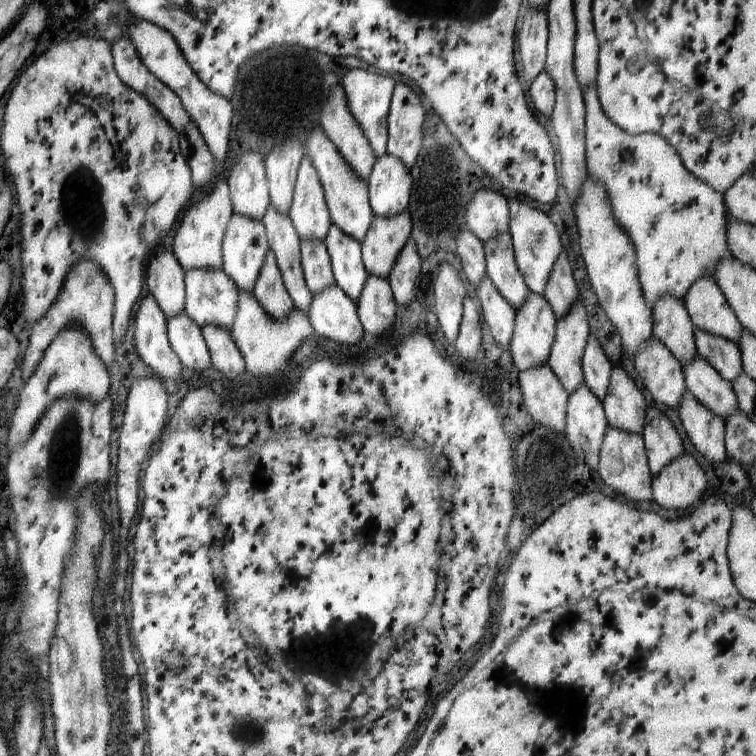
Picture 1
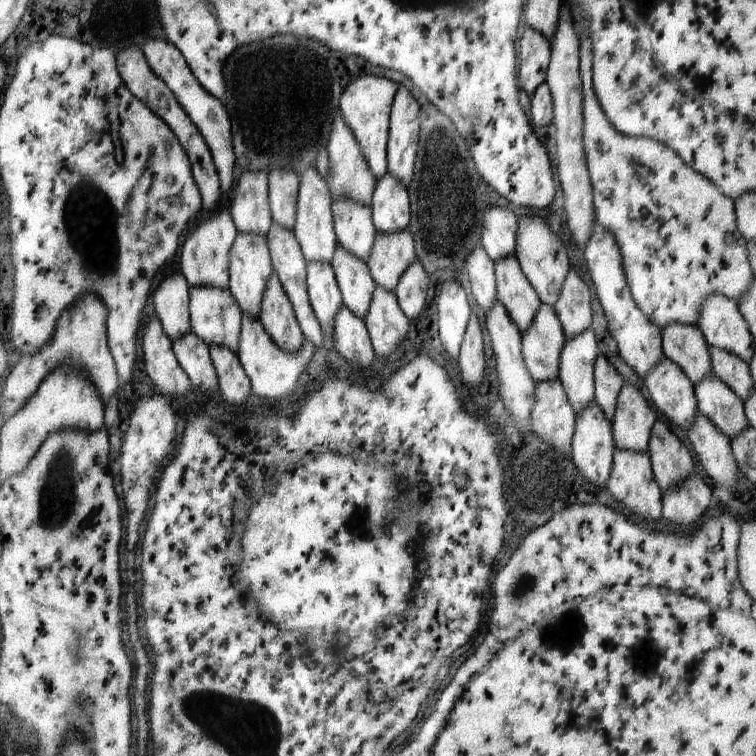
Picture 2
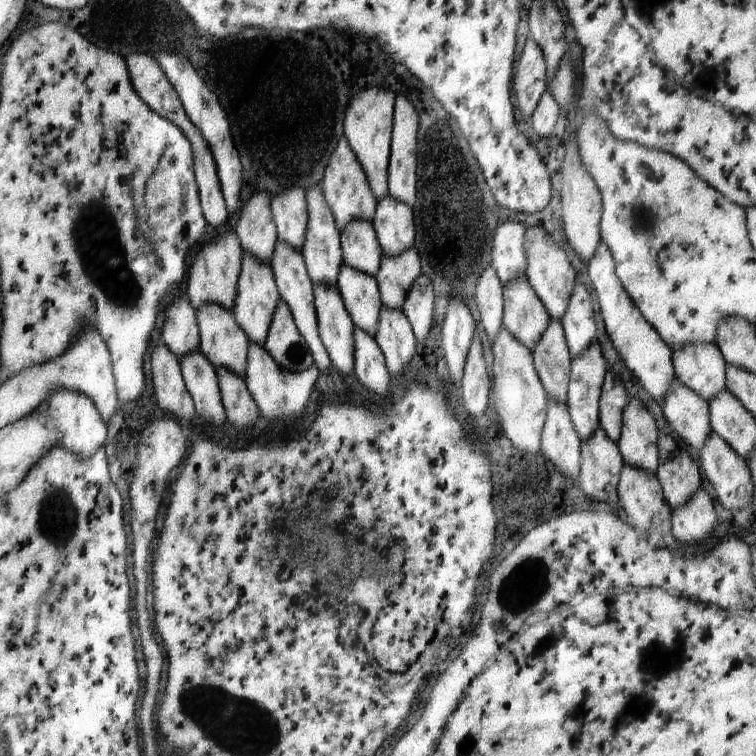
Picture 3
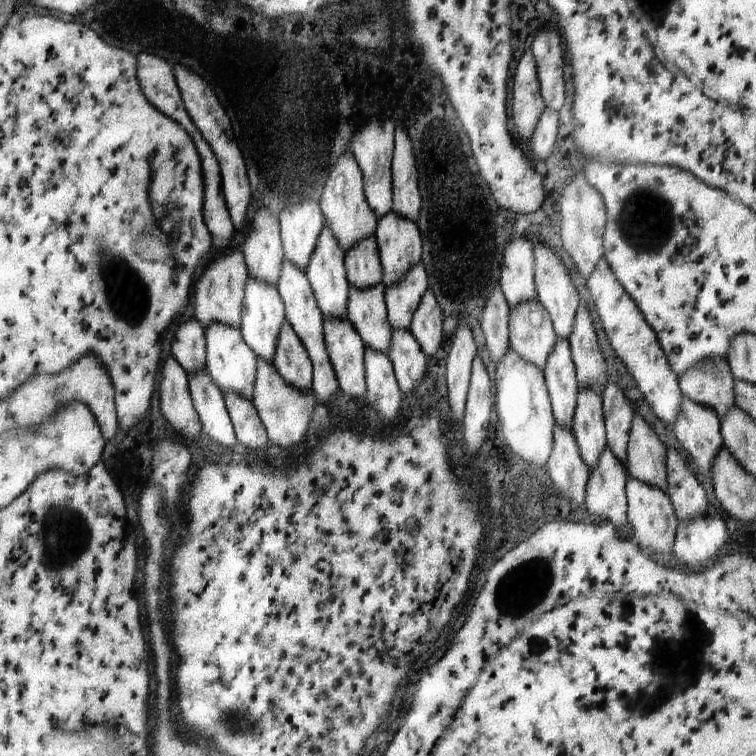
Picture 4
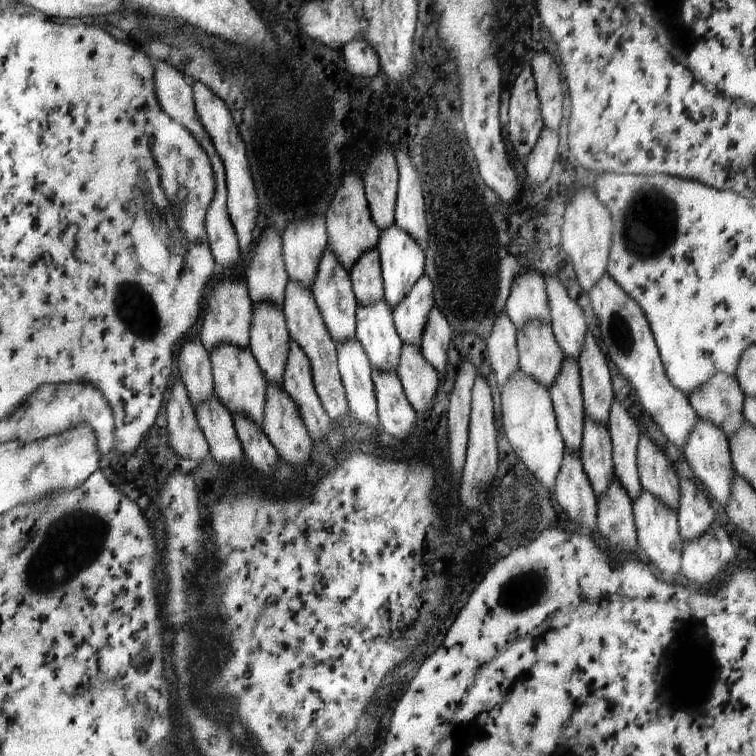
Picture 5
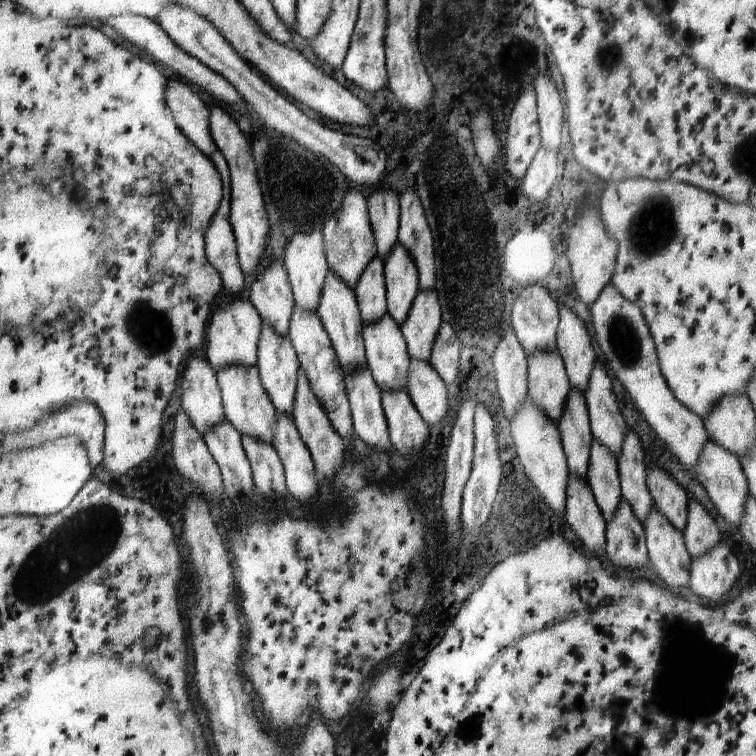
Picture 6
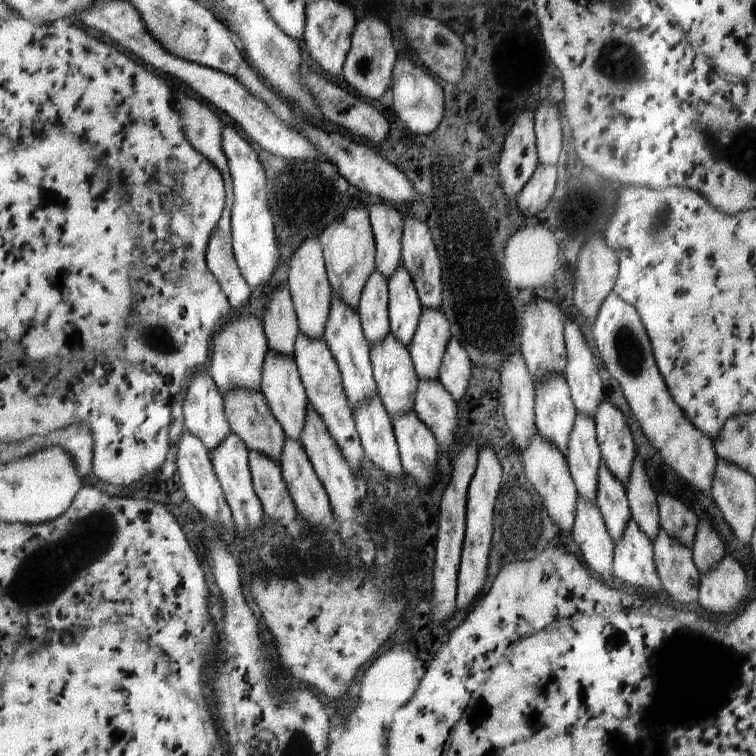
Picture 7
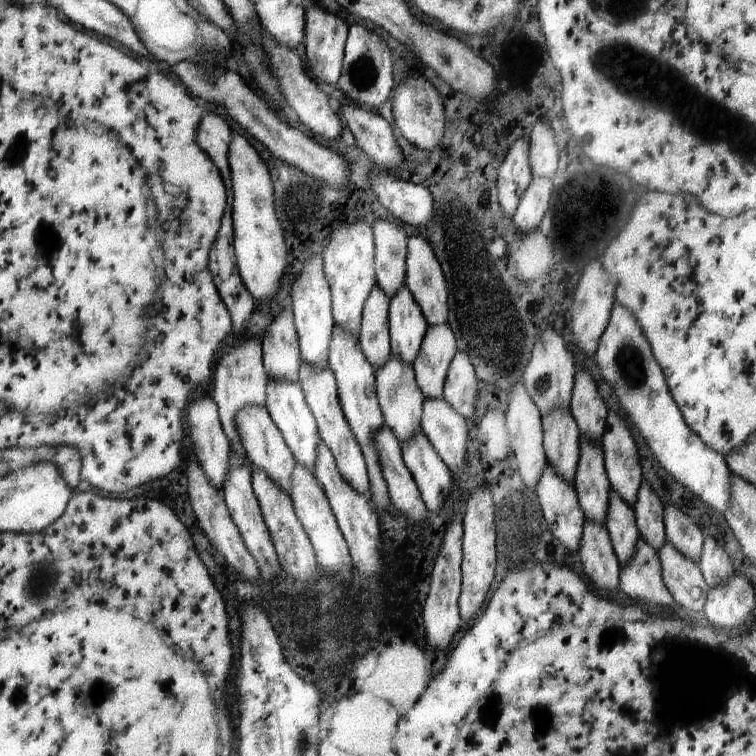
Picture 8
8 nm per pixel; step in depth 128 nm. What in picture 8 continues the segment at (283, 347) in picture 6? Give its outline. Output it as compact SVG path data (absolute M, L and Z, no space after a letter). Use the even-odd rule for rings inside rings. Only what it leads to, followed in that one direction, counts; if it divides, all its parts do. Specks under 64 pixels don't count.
M268 378L268 387L265 399L265 408L270 419L282 434L284 443L292 452L296 463L304 466L308 471L314 471L316 467L320 436L317 425L307 406L299 382L273 380Z

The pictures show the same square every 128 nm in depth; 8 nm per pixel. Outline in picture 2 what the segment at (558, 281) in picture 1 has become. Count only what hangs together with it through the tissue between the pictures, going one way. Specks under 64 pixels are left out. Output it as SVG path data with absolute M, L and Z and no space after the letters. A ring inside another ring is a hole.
M568 268L560 296L553 309L558 315L565 337L570 340L592 324L592 295L574 268Z

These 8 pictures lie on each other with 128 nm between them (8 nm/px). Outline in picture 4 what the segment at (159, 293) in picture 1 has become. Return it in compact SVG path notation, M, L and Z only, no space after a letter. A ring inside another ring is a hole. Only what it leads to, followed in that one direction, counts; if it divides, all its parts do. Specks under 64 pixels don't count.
M194 318L184 320L175 332L171 342L171 356L187 374L205 368L206 360L205 329Z

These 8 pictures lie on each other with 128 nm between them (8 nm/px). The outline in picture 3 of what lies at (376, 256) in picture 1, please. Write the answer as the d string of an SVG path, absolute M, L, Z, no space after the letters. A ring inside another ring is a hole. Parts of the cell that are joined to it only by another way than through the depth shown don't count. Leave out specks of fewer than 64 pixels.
M414 246L398 256L382 256L375 279L380 289L383 306L402 310L410 284L422 272L418 251Z

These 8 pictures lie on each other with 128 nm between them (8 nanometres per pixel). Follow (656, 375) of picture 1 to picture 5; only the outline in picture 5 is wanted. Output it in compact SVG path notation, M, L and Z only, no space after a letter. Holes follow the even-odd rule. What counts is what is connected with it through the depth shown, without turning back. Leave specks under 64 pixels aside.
M699 418L697 426L691 433L682 452L694 475L702 482L703 490L710 494L712 500L716 500L720 506L725 508L731 496L733 477L735 476L727 437L714 427L714 424Z

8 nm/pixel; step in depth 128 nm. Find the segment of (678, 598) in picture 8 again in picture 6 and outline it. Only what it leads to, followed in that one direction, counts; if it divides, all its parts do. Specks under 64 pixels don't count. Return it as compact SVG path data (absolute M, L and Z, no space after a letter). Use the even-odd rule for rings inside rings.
M650 508L644 522L648 560L666 586L686 588L690 578L690 553L686 548L683 532L674 528L662 512Z

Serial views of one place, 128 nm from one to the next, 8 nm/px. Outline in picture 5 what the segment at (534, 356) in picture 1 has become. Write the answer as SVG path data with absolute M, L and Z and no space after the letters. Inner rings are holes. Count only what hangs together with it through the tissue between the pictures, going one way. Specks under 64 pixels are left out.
M564 360L549 394L558 429L568 453L579 453L583 442L585 407L578 363Z

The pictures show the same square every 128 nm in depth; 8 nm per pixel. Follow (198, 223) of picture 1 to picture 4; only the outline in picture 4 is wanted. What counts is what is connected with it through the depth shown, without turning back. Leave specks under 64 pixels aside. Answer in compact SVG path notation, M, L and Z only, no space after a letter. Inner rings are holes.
M234 248L232 252L216 256L216 262L212 266L208 264L204 269L206 270L196 280L196 288L192 291L194 297L193 318L198 320L204 329L215 320L240 328L244 286L246 286L246 280L248 280L249 276L243 252L238 248Z

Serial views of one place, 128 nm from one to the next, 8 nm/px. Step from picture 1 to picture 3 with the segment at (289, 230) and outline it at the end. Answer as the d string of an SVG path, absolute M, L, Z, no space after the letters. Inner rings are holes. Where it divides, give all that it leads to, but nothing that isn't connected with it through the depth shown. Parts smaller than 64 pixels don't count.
M278 238L278 244L276 244L276 248L274 248L274 254L272 254L272 260L270 260L269 264L272 268L272 272L274 272L280 298L288 304L298 332L300 332L304 340L306 340L306 344L308 344L318 372L333 373L333 364L326 352L326 348L324 348L324 344L322 344L320 340L316 307L314 304L313 282L311 281L311 277L308 276L301 251L292 248L290 244L286 244L284 240Z

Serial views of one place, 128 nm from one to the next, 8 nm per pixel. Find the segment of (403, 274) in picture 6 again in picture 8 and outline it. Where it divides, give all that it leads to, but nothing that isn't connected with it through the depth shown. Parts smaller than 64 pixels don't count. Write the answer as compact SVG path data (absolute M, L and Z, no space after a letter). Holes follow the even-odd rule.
M404 284L398 294L394 294L389 300L391 356L398 356L398 360L406 364L413 364L422 348L427 326L420 306Z

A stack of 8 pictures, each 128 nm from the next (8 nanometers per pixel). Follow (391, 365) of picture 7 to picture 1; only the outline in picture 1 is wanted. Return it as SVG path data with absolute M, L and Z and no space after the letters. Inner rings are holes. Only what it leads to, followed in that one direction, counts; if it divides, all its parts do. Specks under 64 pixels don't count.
M332 224L324 238L324 244L331 260L336 285L348 298L358 302L369 274L362 260L361 243Z

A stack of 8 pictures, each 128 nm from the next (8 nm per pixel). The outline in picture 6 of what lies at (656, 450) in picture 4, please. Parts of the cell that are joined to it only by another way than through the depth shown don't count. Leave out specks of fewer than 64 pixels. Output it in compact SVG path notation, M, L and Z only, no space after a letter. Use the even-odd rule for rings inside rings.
M649 466L646 470L646 484L652 497L654 508L662 512L670 524L684 532L688 516L688 493L683 485L668 474L662 467Z

